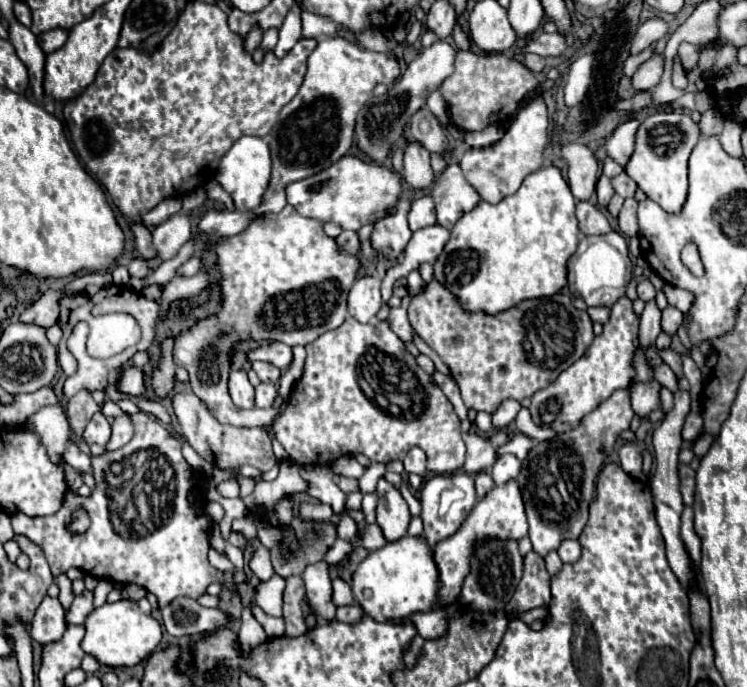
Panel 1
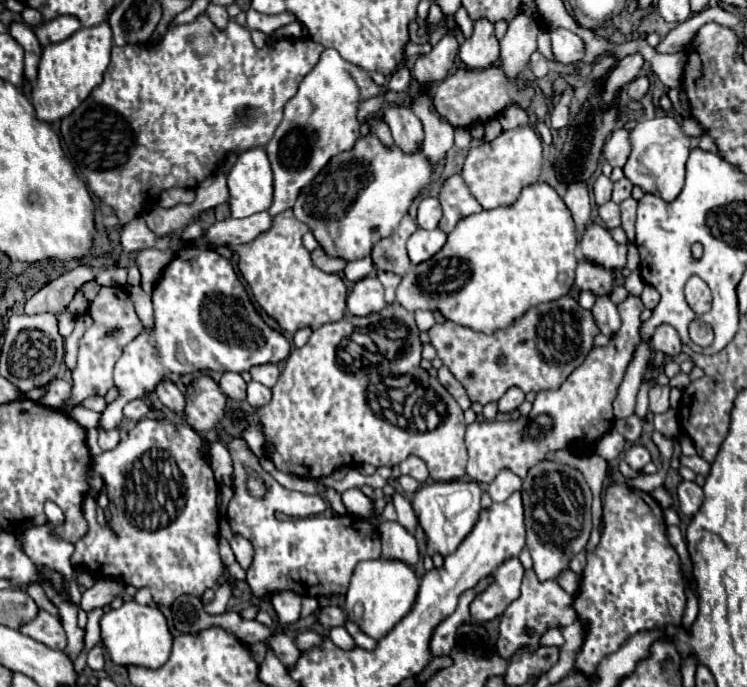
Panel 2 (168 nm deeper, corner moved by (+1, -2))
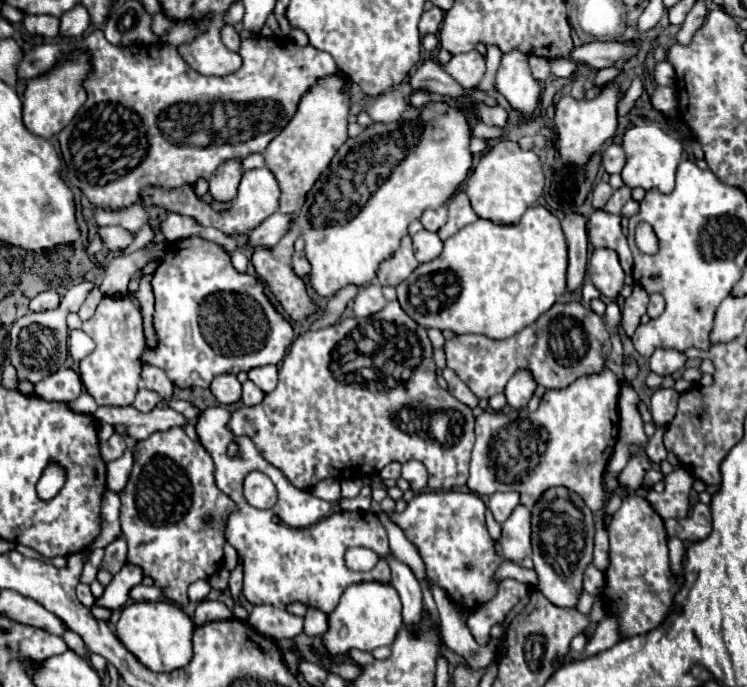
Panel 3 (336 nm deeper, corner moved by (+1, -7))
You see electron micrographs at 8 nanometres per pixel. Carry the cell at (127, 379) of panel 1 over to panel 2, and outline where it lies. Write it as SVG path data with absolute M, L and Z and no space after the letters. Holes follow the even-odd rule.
M186 242L176 258L164 268L160 280L154 286L152 292L152 304L154 304L154 328L144 328L140 336L136 336L122 352L120 360L114 368L114 384L120 388L120 398L112 402L102 414L100 414L100 428L114 430L120 420L124 418L122 408L126 402L134 398L144 398L144 392L154 390L156 384L166 374L194 374L194 372L244 372L252 366L262 364L280 364L288 358L292 344L282 332L276 332L270 328L262 316L258 314L256 306L252 304L246 288L238 280L232 262L228 258L222 258L216 250L206 248L200 250L194 242Z

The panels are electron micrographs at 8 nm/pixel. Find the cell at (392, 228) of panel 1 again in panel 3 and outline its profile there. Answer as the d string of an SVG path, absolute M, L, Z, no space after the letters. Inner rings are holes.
M406 235L402 241L400 241L400 249L384 259L378 267L378 279L382 285L400 285L404 279L408 279L408 275L418 267L420 263L416 261L414 257L414 249L412 249L412 239L410 235Z

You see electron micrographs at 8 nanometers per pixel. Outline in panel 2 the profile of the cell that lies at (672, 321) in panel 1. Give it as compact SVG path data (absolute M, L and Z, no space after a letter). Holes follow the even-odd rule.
M662 324L656 328L656 332L652 336L652 348L664 352L666 356L678 356L682 342L680 342L680 338L672 326Z

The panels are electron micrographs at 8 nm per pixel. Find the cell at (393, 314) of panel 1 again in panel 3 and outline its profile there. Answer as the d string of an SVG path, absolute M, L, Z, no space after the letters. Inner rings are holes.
M444 367L444 369L442 369L442 375L444 375L446 383L448 383L448 391L450 391L458 401L462 401L464 405L468 405L470 409L474 409L474 407L478 405L476 395L470 391L470 387L468 387L452 369Z

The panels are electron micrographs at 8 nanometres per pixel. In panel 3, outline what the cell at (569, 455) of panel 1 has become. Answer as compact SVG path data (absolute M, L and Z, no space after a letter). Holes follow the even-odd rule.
M550 487L532 507L532 561L538 575L536 589L558 607L574 607L582 591L582 573L592 563L592 509L566 487Z

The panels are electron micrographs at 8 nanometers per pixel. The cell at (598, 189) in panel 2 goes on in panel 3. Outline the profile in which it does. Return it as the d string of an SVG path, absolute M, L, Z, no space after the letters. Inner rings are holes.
M600 181L600 183L594 187L594 191L592 191L592 207L594 207L594 209L602 209L602 207L606 205L606 201L610 199L612 191L614 191L614 189L612 189L608 183Z

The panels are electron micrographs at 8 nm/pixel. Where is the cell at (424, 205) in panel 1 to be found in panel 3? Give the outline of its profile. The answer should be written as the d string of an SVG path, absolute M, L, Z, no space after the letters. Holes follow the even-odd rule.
M442 205L442 207L438 207L438 209L428 209L428 211L424 211L424 215L422 215L422 225L424 225L424 229L428 229L428 231L438 231L444 223L446 223L446 207Z

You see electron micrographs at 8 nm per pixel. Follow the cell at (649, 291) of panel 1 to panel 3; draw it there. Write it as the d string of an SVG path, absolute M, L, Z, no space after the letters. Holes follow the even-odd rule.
M652 293L650 303L648 303L648 315L658 317L662 311L664 311L664 297L660 293Z

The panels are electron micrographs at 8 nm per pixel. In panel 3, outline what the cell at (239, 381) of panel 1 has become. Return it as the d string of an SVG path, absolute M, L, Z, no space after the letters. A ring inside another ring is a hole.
M218 375L218 377L214 377L210 389L212 389L214 397L224 405L240 401L240 395L242 395L242 385L238 383L236 375Z

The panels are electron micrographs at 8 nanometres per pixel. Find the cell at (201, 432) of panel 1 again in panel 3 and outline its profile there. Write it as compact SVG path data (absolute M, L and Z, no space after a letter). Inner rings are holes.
M146 365L142 369L142 381L146 385L146 389L150 391L156 391L160 397L172 397L172 389L174 385L170 383L170 379L166 377L166 373L158 367L152 367L152 365Z

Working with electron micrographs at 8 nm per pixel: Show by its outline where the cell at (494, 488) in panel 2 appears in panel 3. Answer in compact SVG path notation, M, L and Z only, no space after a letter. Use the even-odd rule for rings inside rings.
M508 491L508 493L494 493L494 495L490 497L488 507L490 507L490 511L494 513L494 519L496 519L498 523L502 523L502 521L508 519L508 515L514 511L514 507L516 507L518 503L520 503L520 501L518 501L516 491Z

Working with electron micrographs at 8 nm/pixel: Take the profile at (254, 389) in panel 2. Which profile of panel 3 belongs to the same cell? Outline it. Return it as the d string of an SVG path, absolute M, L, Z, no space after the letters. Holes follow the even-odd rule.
M246 381L242 385L242 401L246 407L260 405L262 399L264 399L264 391L260 391L260 387L256 387L252 381Z

